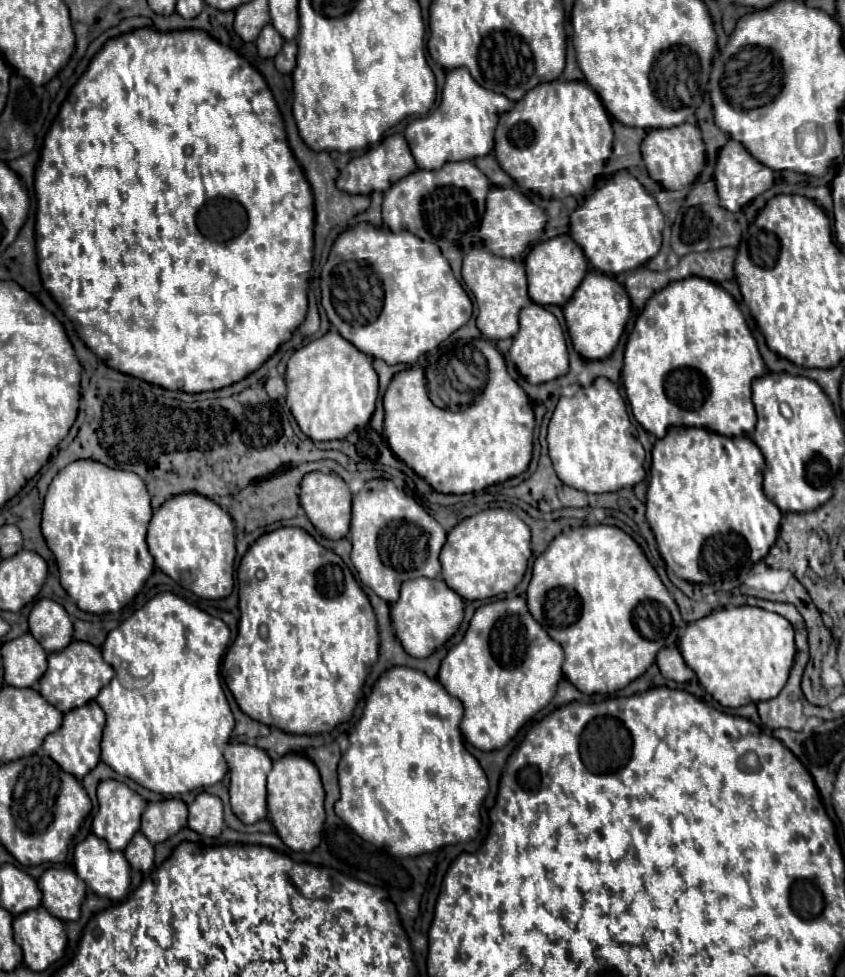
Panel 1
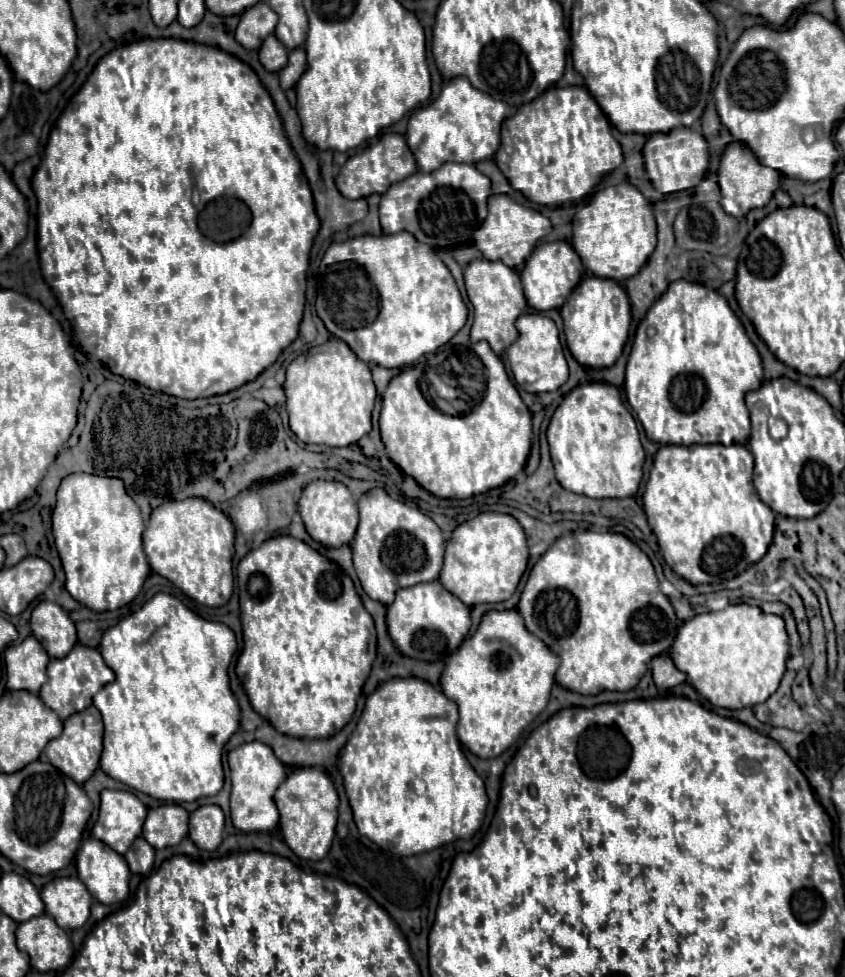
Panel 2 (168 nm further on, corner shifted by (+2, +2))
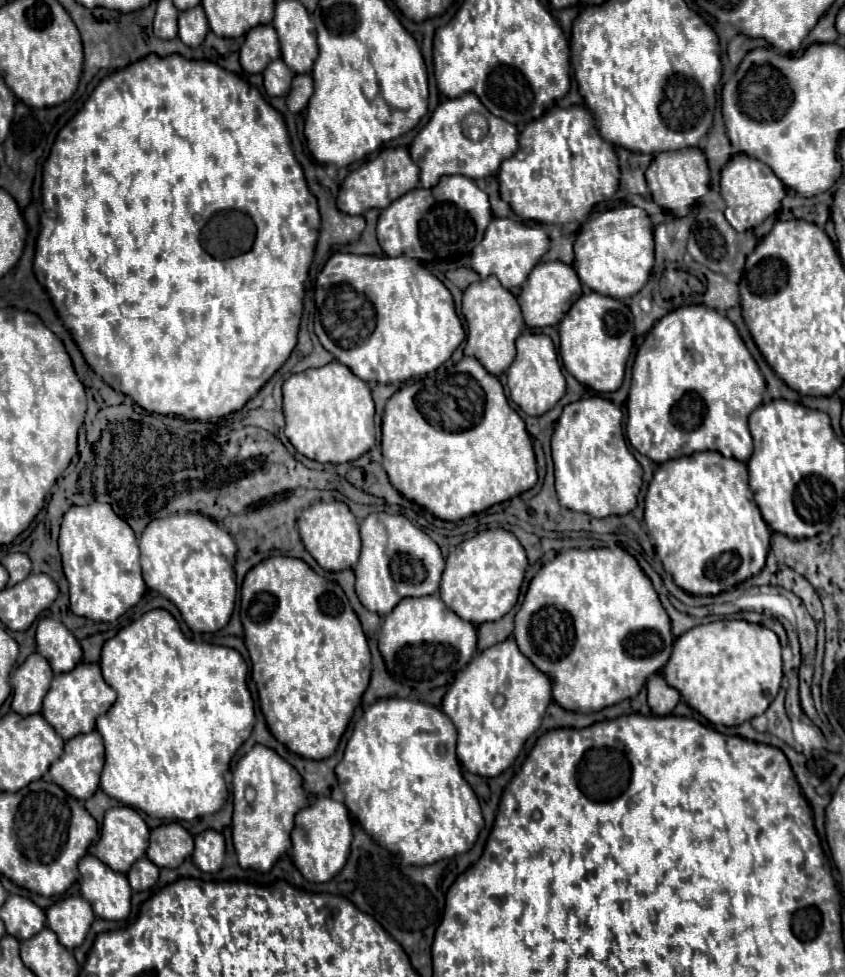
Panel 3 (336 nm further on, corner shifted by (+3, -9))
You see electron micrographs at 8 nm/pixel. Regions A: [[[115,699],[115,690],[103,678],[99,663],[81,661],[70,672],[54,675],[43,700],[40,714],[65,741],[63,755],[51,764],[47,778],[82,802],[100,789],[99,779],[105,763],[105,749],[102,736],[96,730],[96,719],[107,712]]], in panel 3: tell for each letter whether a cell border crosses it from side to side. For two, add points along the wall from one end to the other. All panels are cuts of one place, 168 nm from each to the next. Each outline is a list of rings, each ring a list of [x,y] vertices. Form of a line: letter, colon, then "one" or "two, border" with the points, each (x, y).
A: two, border (95, 729), (77, 733), (65, 741)

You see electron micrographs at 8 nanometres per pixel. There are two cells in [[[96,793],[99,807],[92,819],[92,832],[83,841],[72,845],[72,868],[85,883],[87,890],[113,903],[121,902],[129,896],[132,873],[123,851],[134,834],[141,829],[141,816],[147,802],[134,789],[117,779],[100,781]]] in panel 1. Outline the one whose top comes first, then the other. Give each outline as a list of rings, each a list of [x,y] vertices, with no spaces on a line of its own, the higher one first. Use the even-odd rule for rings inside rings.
[[[117,779],[100,781],[96,793],[99,807],[96,816],[92,819],[91,831],[97,837],[105,839],[113,850],[124,851],[134,834],[141,829],[141,816],[147,802],[143,801],[134,789]]]
[[[91,832],[83,841],[73,846],[73,870],[76,871],[79,879],[85,883],[87,890],[91,890],[96,895],[111,900],[111,902],[121,902],[129,896],[131,865],[127,863],[123,851],[115,851],[110,848],[109,843],[97,837]]]

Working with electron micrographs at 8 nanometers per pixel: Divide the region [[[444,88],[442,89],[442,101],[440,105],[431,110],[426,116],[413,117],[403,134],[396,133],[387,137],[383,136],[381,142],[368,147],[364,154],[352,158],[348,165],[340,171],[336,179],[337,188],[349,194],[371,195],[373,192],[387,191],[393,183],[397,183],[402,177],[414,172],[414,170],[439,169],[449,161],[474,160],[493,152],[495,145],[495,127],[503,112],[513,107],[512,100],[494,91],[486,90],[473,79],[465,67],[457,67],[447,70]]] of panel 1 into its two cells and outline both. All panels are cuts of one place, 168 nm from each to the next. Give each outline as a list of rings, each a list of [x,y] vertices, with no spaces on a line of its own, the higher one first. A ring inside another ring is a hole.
[[[465,67],[447,70],[445,80],[440,105],[426,116],[413,117],[403,132],[419,169],[435,170],[449,161],[474,160],[491,154],[499,118],[513,107],[512,100],[479,85]]]
[[[396,133],[387,137],[383,136],[381,142],[368,147],[364,154],[352,158],[348,165],[340,171],[336,179],[337,188],[349,194],[371,195],[373,192],[387,191],[393,183],[397,183],[402,177],[417,170],[416,160],[406,138],[403,134]]]

